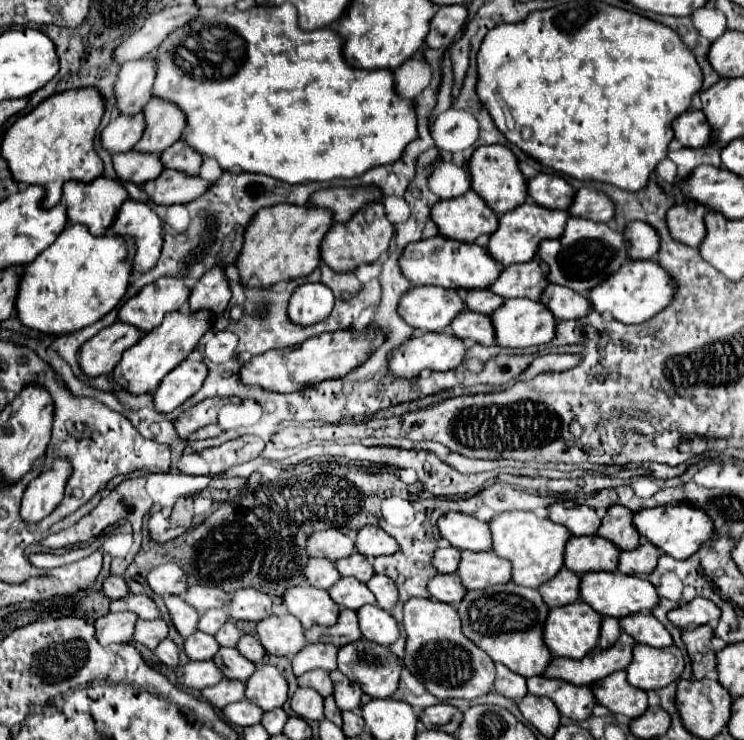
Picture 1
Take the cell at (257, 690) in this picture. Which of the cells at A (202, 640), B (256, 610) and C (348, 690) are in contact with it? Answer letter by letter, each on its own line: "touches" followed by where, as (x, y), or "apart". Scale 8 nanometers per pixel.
A: apart
B: apart
C: apart

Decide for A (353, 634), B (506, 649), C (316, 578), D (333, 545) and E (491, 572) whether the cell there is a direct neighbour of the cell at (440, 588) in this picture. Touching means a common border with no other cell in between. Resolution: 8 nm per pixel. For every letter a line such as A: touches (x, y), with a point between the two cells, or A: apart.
A: apart
B: touches (462, 598)
C: apart
D: apart
E: touches (460, 581)

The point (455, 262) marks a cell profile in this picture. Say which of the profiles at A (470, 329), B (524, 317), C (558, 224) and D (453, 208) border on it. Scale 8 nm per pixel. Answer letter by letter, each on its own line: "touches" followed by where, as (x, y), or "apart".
A: apart
B: apart
C: touches (494, 258)
D: touches (455, 239)

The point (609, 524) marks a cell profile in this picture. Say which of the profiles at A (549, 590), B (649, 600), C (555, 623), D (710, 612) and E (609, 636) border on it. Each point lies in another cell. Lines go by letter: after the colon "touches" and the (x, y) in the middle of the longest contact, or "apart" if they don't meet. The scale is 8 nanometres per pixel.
A: apart
B: apart
C: apart
D: apart
E: apart

